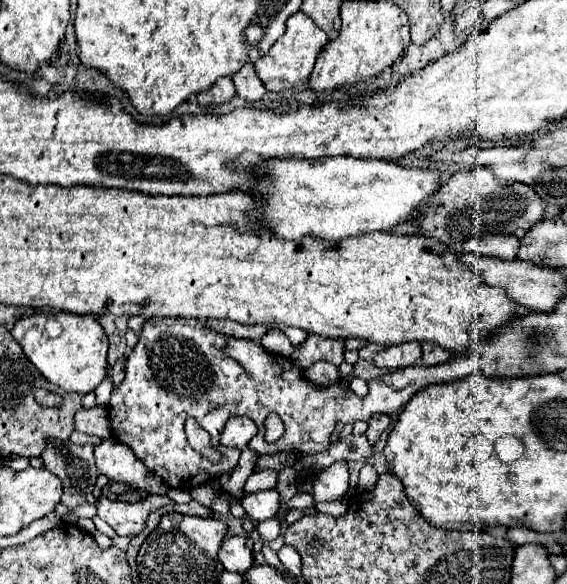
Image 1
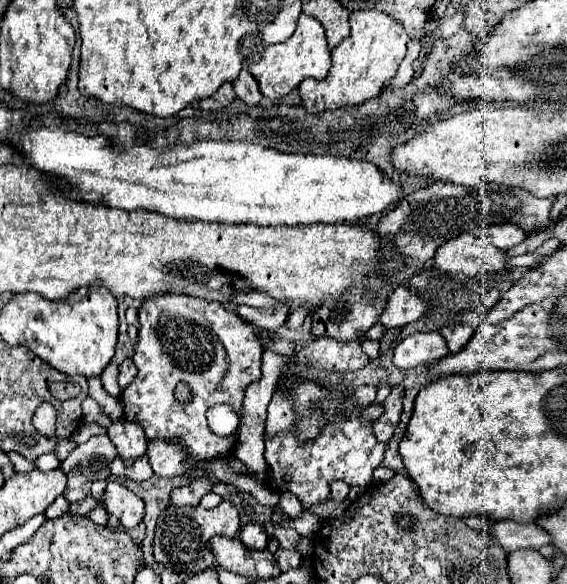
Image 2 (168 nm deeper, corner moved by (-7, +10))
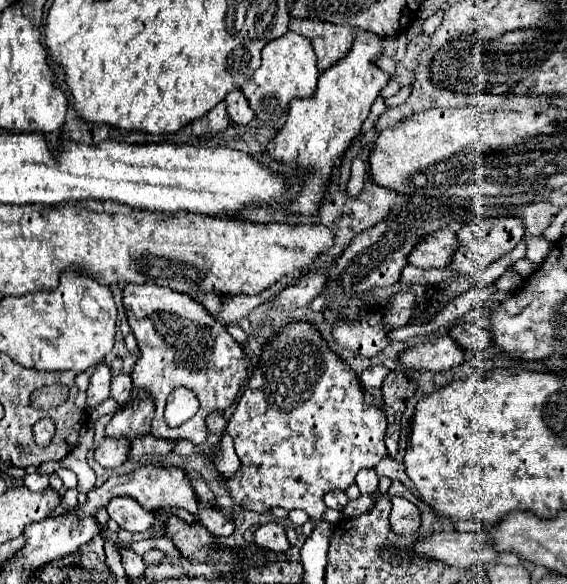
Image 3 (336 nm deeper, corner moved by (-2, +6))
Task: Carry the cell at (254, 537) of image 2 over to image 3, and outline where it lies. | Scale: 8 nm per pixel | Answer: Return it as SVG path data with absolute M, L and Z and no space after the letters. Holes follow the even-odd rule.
M276 523L260 525L254 531L254 543L260 549L274 551L274 553L284 553L290 547L290 543L286 539L286 533L284 533L284 527L282 525L276 525Z

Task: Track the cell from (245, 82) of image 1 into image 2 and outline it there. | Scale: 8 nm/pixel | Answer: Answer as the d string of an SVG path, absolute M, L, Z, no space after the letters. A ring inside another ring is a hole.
M241 69L237 81L233 83L233 89L235 89L235 95L247 105L259 105L259 101L263 99L263 95L259 93L259 85L255 77L251 77L249 69Z

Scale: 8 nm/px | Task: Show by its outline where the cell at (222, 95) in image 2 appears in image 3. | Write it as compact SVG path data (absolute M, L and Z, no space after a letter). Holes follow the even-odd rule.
M220 101L214 109L210 109L206 113L206 119L208 119L210 131L224 131L230 125L230 119L228 119L228 113L226 113L226 101Z

